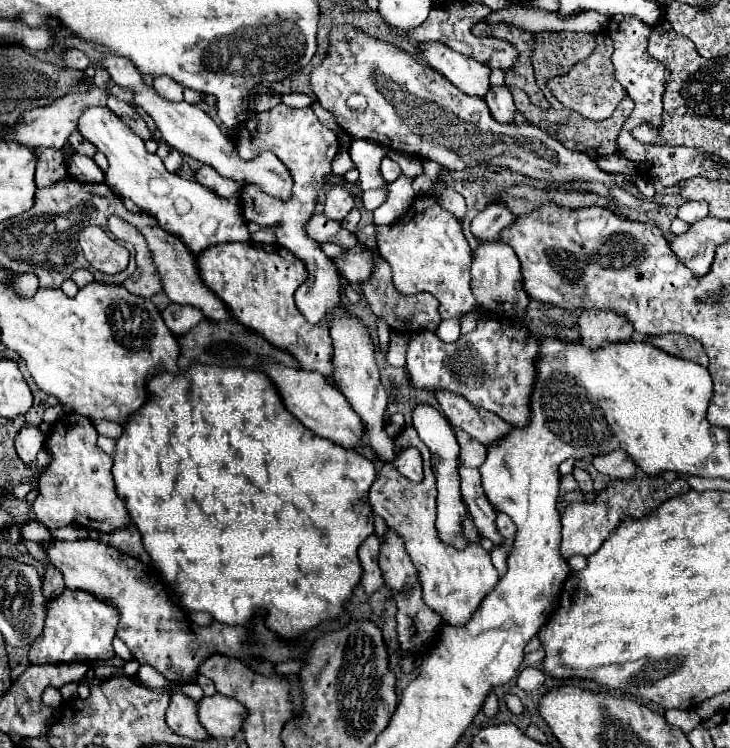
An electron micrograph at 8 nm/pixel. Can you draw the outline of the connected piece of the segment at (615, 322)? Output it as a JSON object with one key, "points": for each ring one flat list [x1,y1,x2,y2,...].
{"points":[[583,310,579,320,579,342,589,350,599,350,607,344,619,344,631,340,631,324,613,316,613,312,591,312]]}

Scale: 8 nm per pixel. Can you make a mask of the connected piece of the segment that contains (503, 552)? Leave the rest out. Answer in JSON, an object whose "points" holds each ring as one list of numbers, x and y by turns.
{"points":[[493,548,491,550,491,560,493,560,497,572,503,576,507,572,507,548]]}

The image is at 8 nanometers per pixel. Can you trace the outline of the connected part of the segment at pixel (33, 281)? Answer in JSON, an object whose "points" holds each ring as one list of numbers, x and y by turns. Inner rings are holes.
{"points":[[17,274,13,280,13,286,27,296,33,296,33,292,39,288,39,278,35,274]]}

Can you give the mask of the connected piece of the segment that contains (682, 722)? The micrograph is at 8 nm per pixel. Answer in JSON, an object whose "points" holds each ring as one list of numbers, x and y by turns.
{"points":[[677,708,665,710,665,720,669,724,679,726,683,732,689,732,689,728,695,728,695,724,699,722,699,718,693,710,677,710]]}

